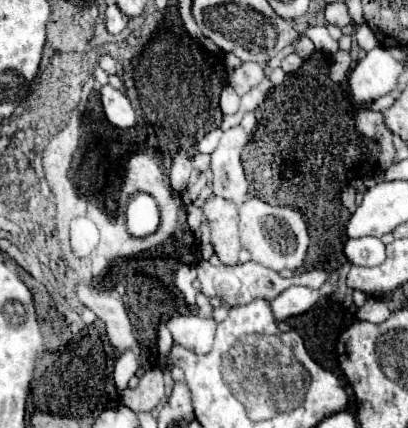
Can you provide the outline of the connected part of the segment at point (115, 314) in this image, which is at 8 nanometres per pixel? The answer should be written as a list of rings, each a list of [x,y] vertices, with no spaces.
[[[78,283],[76,285],[76,295],[80,303],[88,309],[92,309],[104,323],[106,323],[106,333],[110,337],[110,343],[124,353],[126,349],[136,345],[136,339],[130,331],[130,319],[126,313],[126,307],[120,299],[106,299],[98,293],[92,293],[92,287]]]

